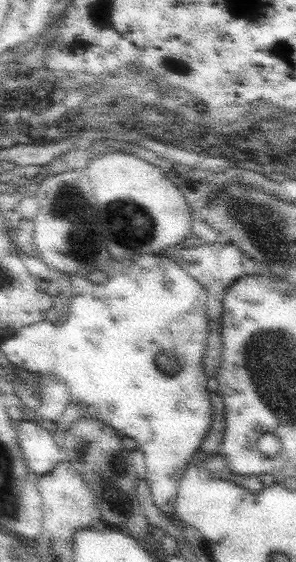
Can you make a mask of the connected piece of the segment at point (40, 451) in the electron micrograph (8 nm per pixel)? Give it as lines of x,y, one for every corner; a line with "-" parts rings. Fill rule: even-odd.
30,417
28,421
20,421
16,423
16,429
24,463
34,475
42,477
58,463
62,463
64,453
60,447
60,437
52,431
48,433
46,429
42,429
38,419

